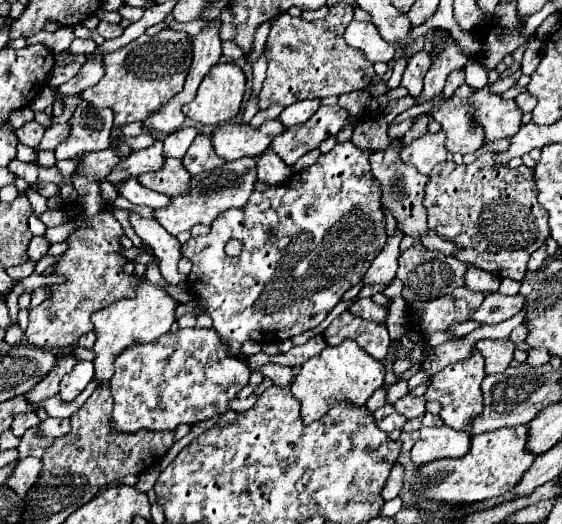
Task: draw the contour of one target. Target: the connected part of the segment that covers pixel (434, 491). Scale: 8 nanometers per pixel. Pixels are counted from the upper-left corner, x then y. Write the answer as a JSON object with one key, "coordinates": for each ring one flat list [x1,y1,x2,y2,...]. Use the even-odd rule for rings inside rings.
{"coordinates":[[525,424,471,436,471,450,463,458,443,458,419,466,419,472,413,480,415,500,439,500,441,504,463,506,513,490,535,460,535,456,527,450,527,440,529,426]]}

